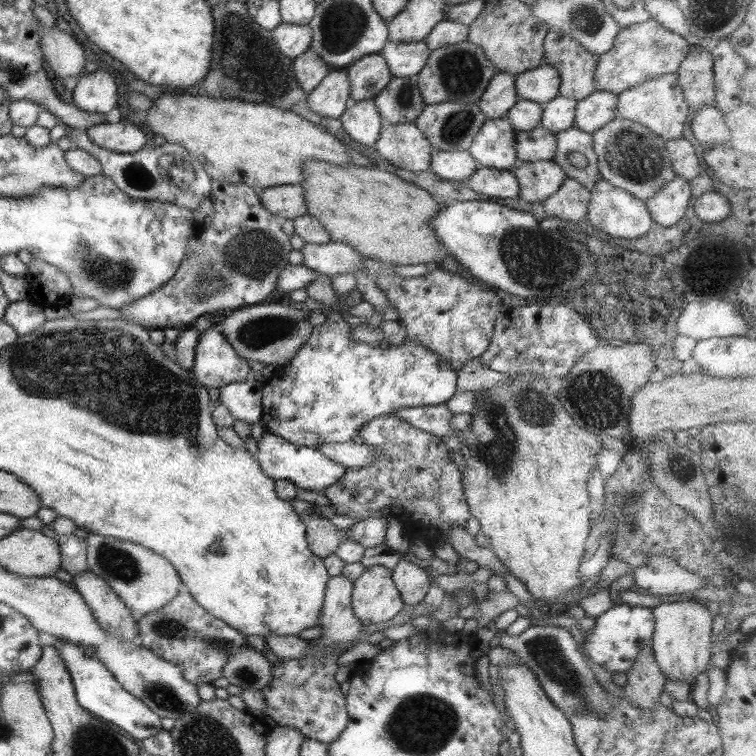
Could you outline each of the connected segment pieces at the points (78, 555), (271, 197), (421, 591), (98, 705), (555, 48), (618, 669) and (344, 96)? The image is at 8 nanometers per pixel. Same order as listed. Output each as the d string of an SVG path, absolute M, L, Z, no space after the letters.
M59 535L55 537L60 554L60 568L72 576L87 569L86 540L73 535Z
M298 183L265 187L258 194L265 211L275 215L280 221L293 220L307 213L303 190Z
M397 560L398 563L391 570L391 576L401 600L405 605L422 602L430 583L430 579L427 579L427 571L410 561Z
M62 640L56 649L63 664L67 667L67 674L71 678L79 707L89 712L95 718L106 721L120 732L127 734L129 738L137 743L163 730L159 716L149 710L137 698L122 690L122 687L111 677L109 671L93 655L87 657L82 653L83 649L76 644L63 642Z
M548 31L542 45L541 61L558 72L559 95L579 101L594 91L592 78L598 61L597 56L557 31Z
M616 604L594 618L594 626L584 635L581 650L591 662L608 673L626 674L636 661L637 653L644 646L652 646L654 618L650 608Z
M331 69L306 96L311 113L339 118L350 103L349 81L344 69Z

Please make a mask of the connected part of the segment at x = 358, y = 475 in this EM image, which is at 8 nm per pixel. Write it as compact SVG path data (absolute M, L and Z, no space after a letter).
M390 413L366 422L359 429L357 439L374 448L376 455L368 465L345 469L345 474L339 480L321 490L320 493L327 498L328 506L334 510L334 514L361 520L367 512L379 512L381 508L387 508L387 506L398 506L401 508L398 519L409 532L409 537L421 539L429 547L447 543L448 532L454 526L464 529L470 514L462 493L461 473L457 465L451 461L447 454L449 448L441 442L441 438L423 430L417 430L408 422L403 422Z

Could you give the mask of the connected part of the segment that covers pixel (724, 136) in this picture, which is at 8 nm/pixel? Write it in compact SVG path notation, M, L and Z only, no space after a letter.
M713 104L694 111L689 128L699 144L706 148L723 144L729 140L728 126L723 124L722 112Z

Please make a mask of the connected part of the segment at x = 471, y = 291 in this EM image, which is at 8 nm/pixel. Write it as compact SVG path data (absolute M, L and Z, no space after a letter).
M439 268L413 278L404 279L396 275L394 277L379 277L375 283L376 287L385 295L386 306L394 306L396 320L405 325L404 341L424 346L440 362L446 362L455 372L461 370L466 362L479 357L487 350L496 318L504 309L501 299L495 293L482 290L480 287L466 282L463 277L453 276Z

